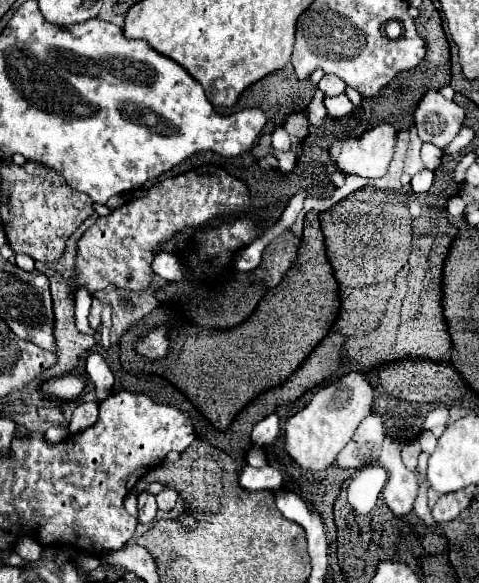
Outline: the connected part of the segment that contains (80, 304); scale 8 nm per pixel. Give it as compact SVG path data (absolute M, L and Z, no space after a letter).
M81 287L76 295L75 303L75 322L77 329L86 334L94 335L96 330L92 329L88 322L88 314L92 298L90 297L86 288Z

